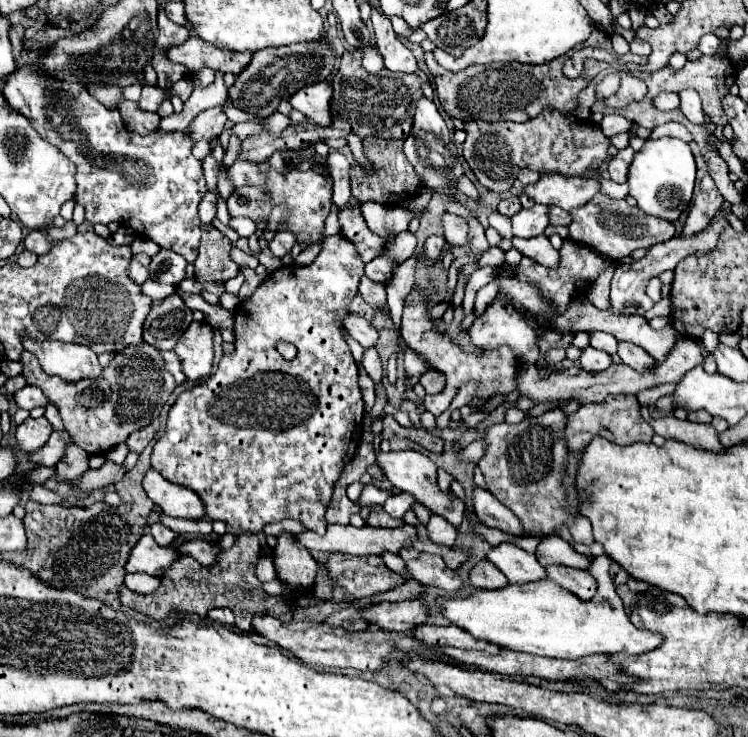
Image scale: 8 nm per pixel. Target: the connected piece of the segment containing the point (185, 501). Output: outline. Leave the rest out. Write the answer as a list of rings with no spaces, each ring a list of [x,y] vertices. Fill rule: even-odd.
[[[149,470],[145,474],[143,488],[147,496],[169,516],[187,520],[201,520],[205,516],[205,508],[193,490],[171,484],[157,470]]]

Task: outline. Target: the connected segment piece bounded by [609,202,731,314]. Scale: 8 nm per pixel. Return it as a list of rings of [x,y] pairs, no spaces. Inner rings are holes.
[[[723,202],[721,210],[715,212],[711,224],[705,230],[701,230],[697,234],[691,234],[691,236],[675,236],[675,238],[667,240],[667,242],[661,242],[661,244],[653,246],[645,258],[641,258],[641,260],[637,260],[633,264],[621,264],[615,270],[615,276],[611,280],[611,296],[609,296],[609,304],[611,306],[609,306],[609,310],[615,312],[615,314],[623,314],[627,308],[635,308],[635,304],[639,304],[641,308],[649,310],[651,304],[647,304],[649,298],[645,294],[649,280],[655,278],[655,276],[659,276],[665,270],[675,270],[675,266],[679,264],[679,260],[683,260],[683,258],[687,258],[691,254],[709,254],[709,250],[713,250],[713,246],[717,246],[721,232],[729,226],[727,214],[731,214],[731,204]]]

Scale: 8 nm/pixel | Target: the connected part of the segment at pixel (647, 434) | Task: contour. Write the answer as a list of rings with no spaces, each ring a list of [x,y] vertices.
[[[617,396],[617,398],[609,398],[603,404],[587,404],[581,406],[575,414],[571,414],[567,418],[567,428],[565,428],[565,438],[567,438],[567,448],[571,454],[581,454],[587,444],[595,438],[607,438],[613,444],[619,446],[627,446],[627,444],[635,444],[635,442],[651,442],[653,438],[653,428],[651,424],[647,424],[641,414],[641,404],[635,396]]]

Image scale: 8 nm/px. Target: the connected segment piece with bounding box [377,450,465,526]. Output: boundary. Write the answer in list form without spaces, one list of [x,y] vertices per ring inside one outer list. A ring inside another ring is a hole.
[[[401,450],[401,452],[379,452],[377,454],[377,462],[383,466],[385,470],[385,478],[397,486],[403,492],[413,494],[423,506],[431,508],[433,514],[439,514],[443,518],[447,518],[453,526],[459,526],[463,516],[465,516],[465,504],[463,500],[451,500],[445,492],[441,492],[437,488],[437,466],[421,452],[417,450]]]

